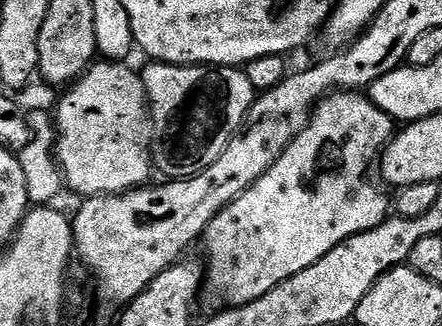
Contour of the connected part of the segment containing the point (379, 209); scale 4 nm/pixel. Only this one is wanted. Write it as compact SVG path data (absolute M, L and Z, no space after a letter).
M335 91L322 98L314 106L309 125L296 135L280 159L208 223L204 242L210 252L210 266L207 264L204 269L205 288L210 288L211 295L223 301L223 306L247 305L260 299L260 295L268 295L272 287L292 279L292 275L300 275L304 267L312 267L344 239L384 223L392 213L391 194L382 193L383 186L373 185L366 172L373 161L375 164L381 158L395 132L394 118L380 111L365 92Z

